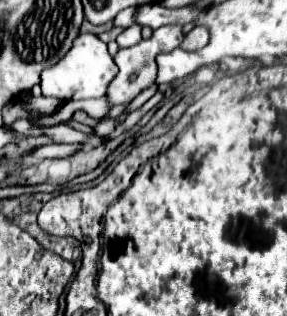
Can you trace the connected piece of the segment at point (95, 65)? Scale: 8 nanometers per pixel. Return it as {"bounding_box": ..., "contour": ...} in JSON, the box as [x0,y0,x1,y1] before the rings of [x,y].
{"bounding_box":[41,34,117,100],"contour":[[[79,34],[63,60],[41,72],[41,92],[43,96],[53,96],[59,100],[103,98],[107,84],[115,78],[115,72],[117,68],[111,54],[107,52],[107,44],[101,42],[95,34]]]}

